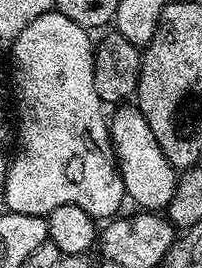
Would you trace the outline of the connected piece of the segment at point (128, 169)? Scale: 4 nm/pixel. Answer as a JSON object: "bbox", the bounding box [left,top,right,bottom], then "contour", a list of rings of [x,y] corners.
{"bbox":[107,105,178,213],"contour":[[[121,105],[114,111],[117,112],[110,114],[107,119],[109,140],[113,142],[113,153],[121,170],[128,202],[138,203],[138,208],[154,213],[168,208],[171,197],[175,197],[178,168],[173,167],[167,157],[163,157],[163,149],[159,149],[159,141],[155,141],[155,133],[151,133],[147,117],[143,117],[137,106]]]}

